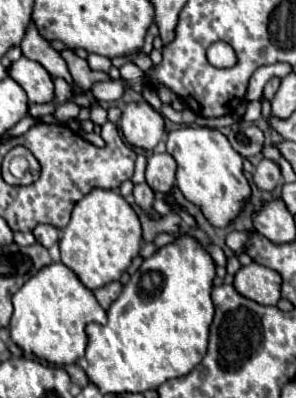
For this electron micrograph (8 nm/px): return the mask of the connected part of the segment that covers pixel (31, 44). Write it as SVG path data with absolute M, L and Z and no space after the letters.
M33 21L29 23L27 33L25 33L23 41L21 41L21 49L23 49L23 55L25 55L27 59L33 59L33 61L41 63L41 65L49 71L51 77L63 77L63 79L67 79L69 84L75 89L75 93L90 92L89 90L85 91L79 88L71 81L71 75L69 75L69 71L67 71L65 59L59 55L59 51L55 51L55 49L51 47L51 43L49 43L45 37L41 37L41 33L37 31L37 27L35 27Z

